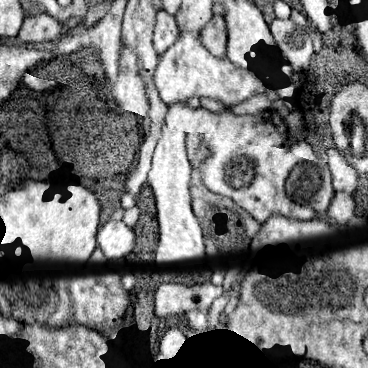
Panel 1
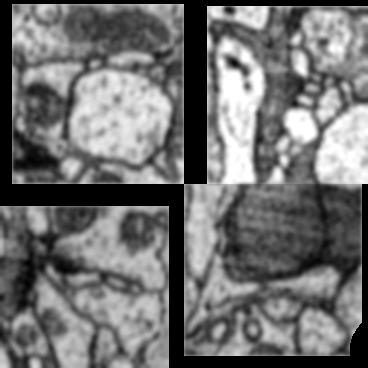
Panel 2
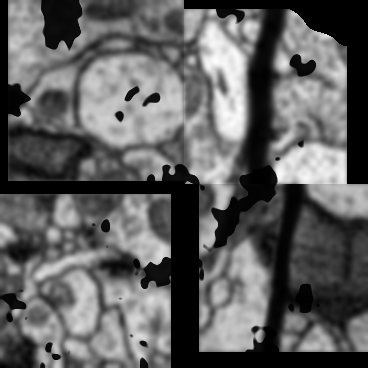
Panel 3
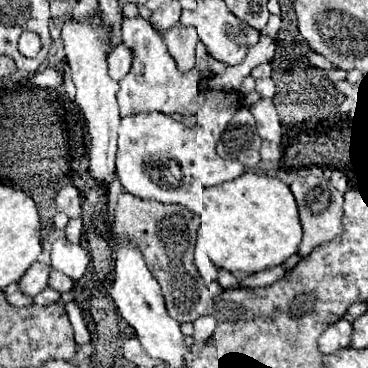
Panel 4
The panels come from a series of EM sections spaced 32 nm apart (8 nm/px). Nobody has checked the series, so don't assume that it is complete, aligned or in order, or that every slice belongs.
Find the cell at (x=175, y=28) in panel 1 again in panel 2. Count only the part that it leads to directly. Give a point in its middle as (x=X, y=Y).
(x=152, y=353)

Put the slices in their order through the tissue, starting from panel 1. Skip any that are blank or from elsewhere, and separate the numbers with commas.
1, 2, 4, 3

